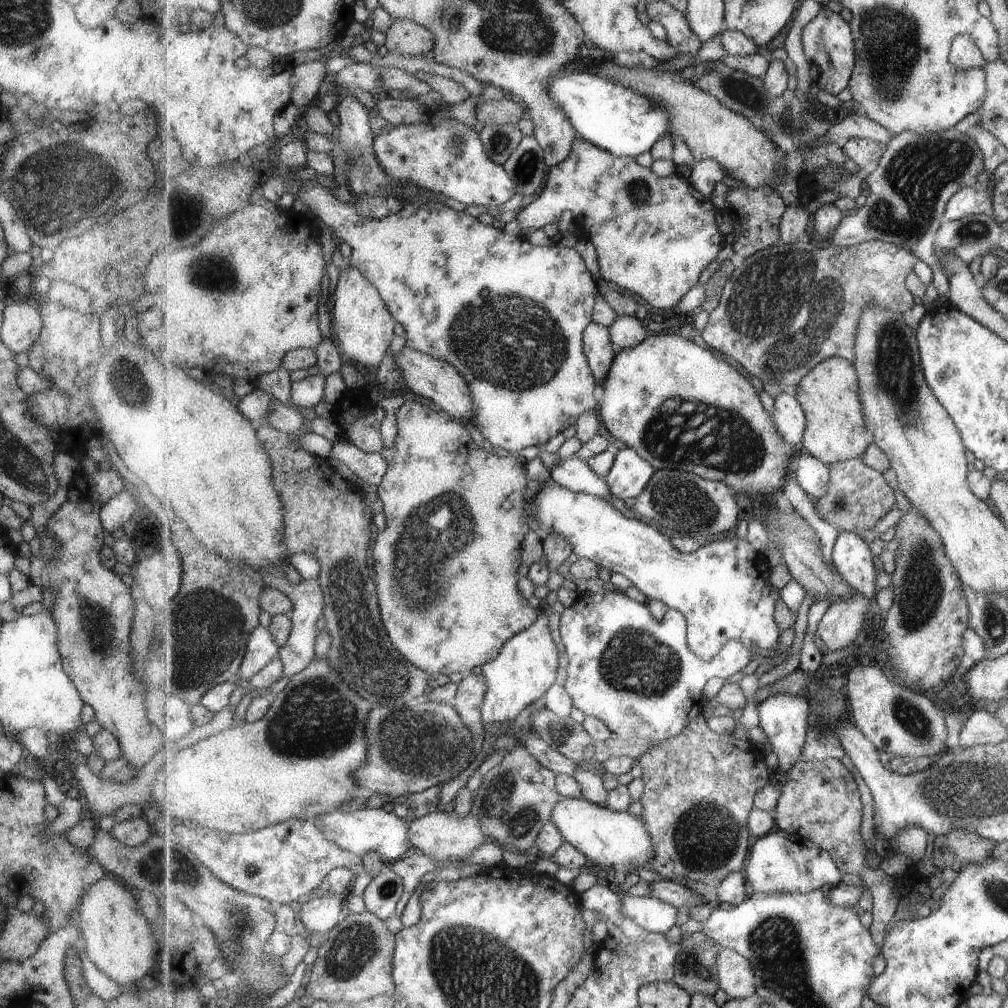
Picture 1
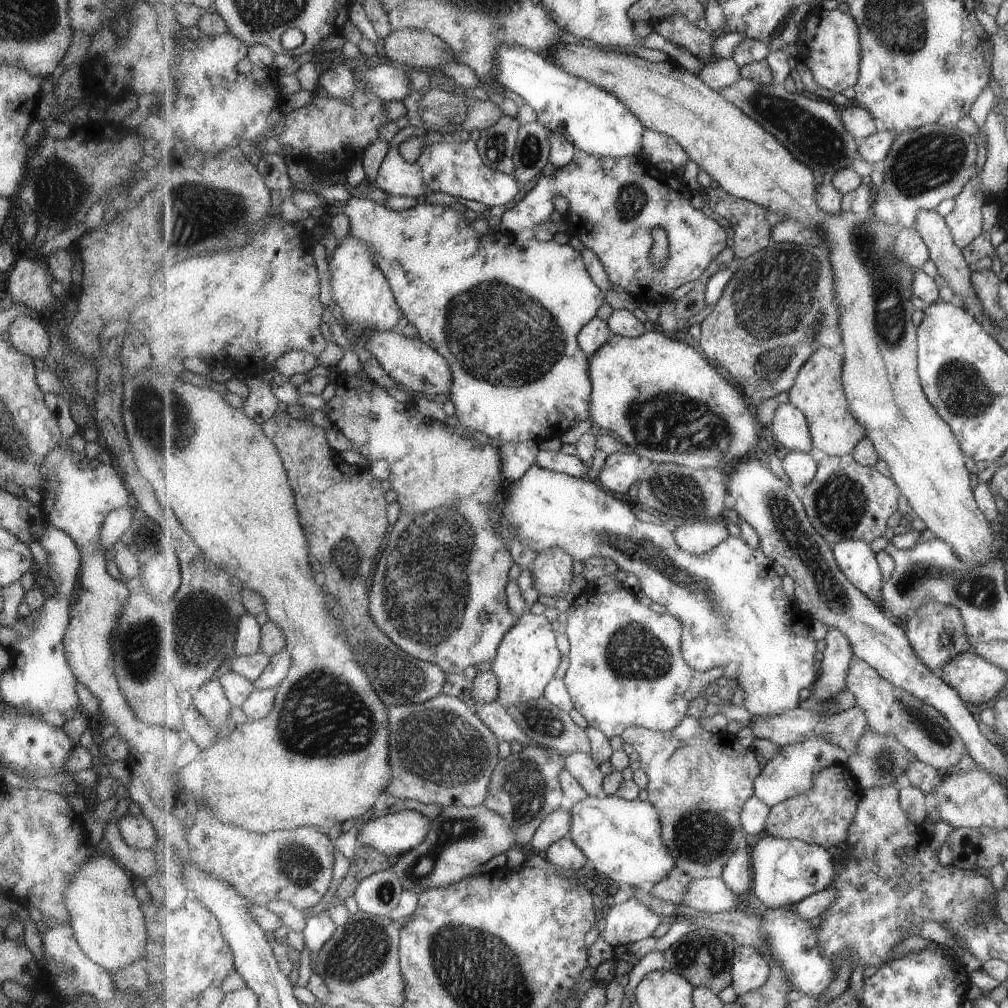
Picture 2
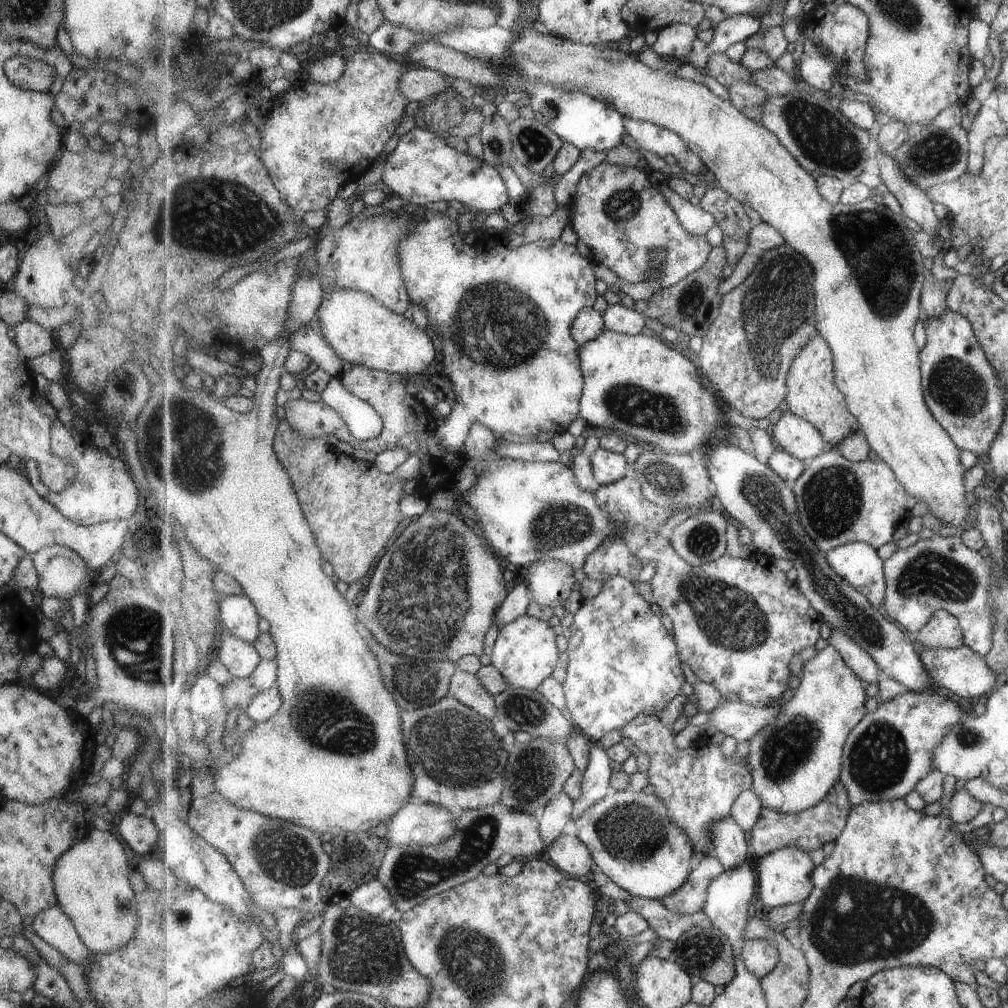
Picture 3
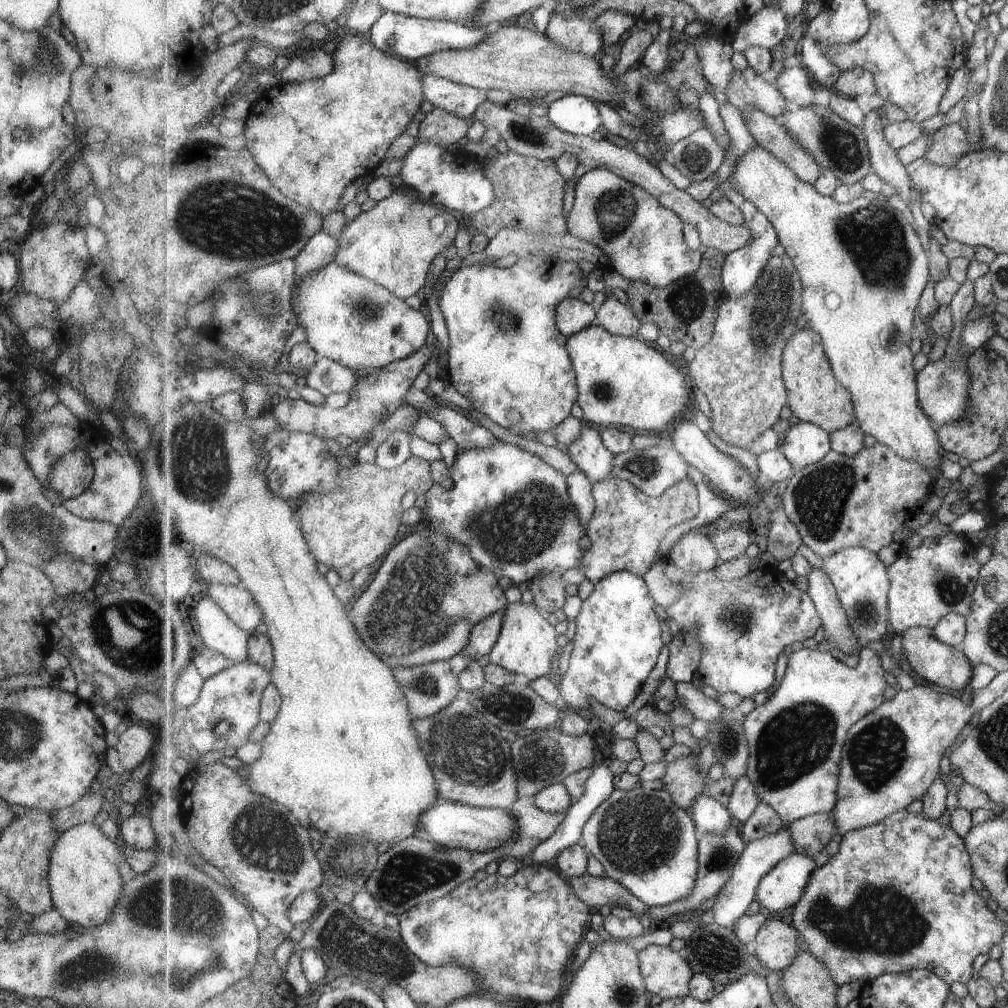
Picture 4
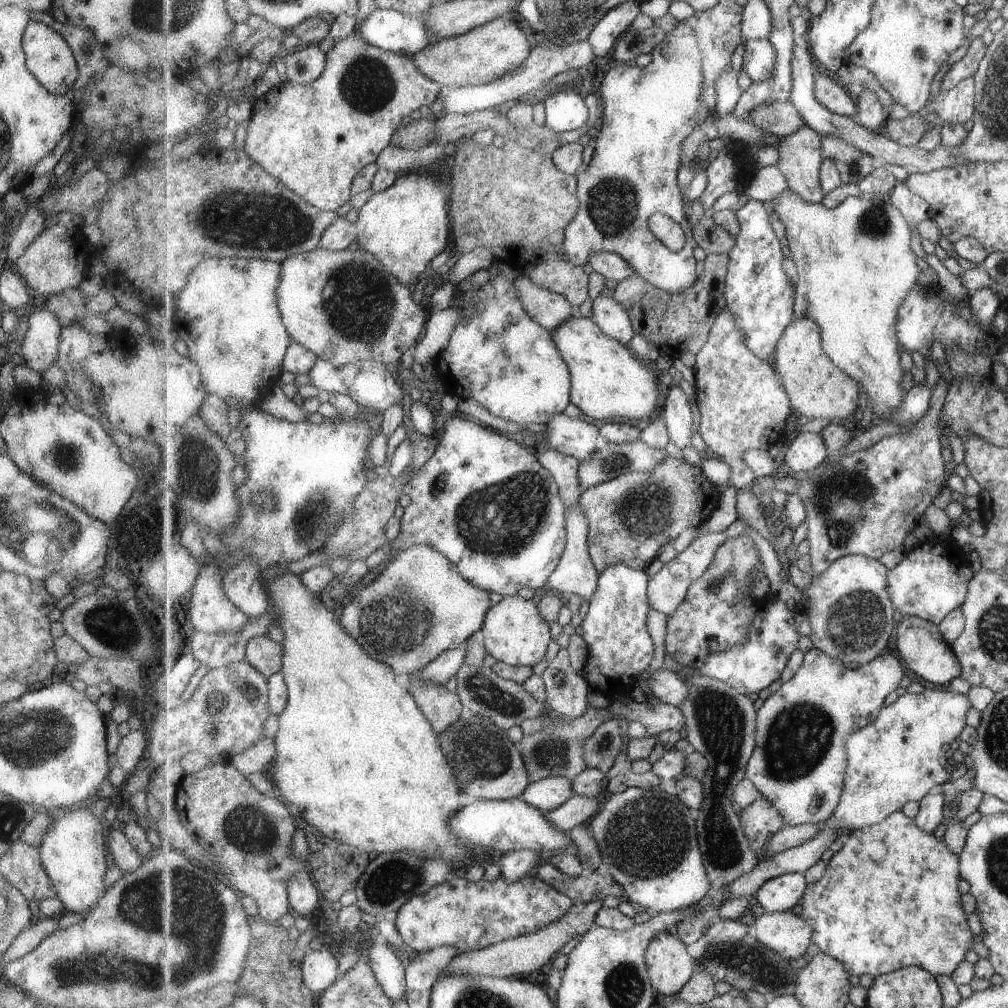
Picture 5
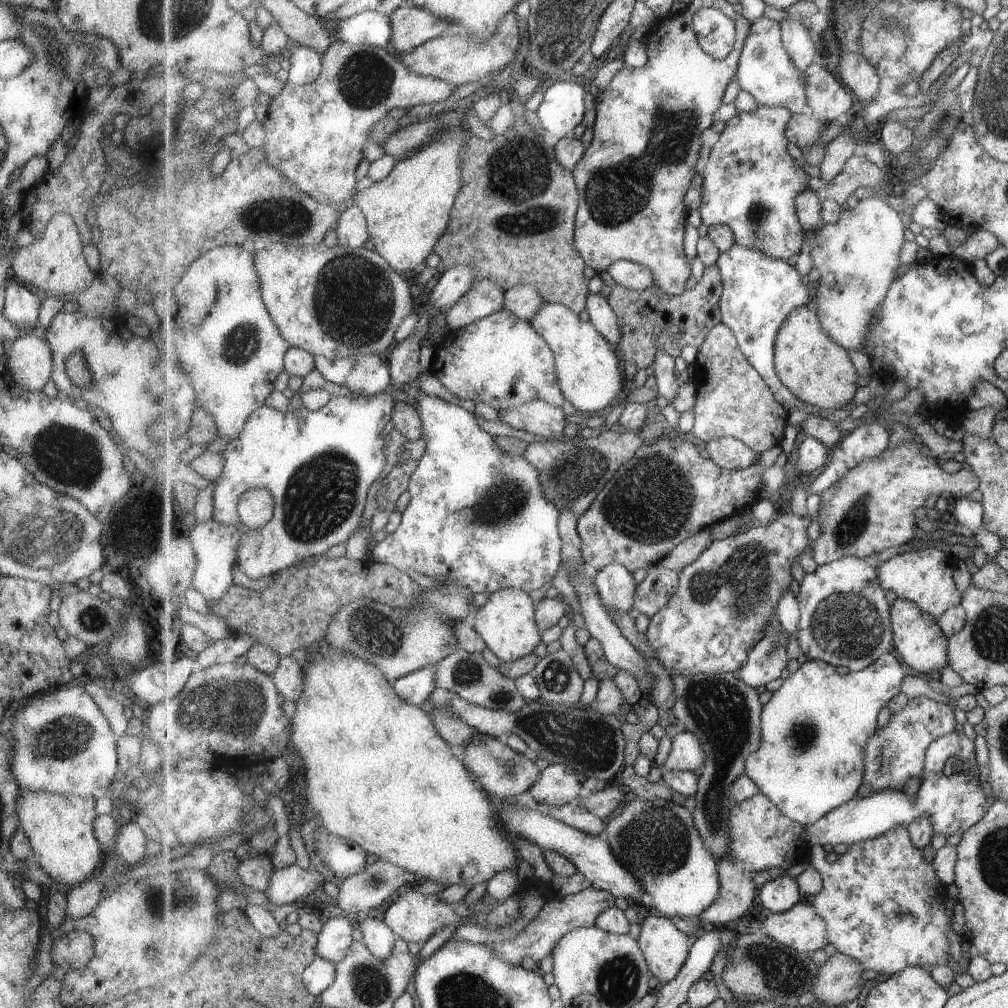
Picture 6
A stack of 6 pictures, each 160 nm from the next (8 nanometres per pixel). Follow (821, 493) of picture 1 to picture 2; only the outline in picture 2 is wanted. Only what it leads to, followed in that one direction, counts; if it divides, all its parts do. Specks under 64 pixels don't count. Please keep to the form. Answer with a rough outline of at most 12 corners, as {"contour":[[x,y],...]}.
{"contour":[[781,450],[787,479],[799,489],[817,474],[809,453]]}

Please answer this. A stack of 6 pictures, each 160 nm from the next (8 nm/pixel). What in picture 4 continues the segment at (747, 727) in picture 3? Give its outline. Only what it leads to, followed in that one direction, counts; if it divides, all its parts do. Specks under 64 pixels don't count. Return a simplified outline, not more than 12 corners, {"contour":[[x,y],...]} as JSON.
{"contour":[[691,682],[675,683],[675,704],[695,719],[715,722],[725,712]]}

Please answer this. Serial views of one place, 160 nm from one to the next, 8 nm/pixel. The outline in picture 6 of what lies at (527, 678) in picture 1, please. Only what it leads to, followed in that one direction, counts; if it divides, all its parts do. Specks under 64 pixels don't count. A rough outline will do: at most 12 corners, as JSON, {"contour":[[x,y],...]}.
{"contour":[[527,591],[490,594],[475,630],[503,663],[537,650],[537,606]]}

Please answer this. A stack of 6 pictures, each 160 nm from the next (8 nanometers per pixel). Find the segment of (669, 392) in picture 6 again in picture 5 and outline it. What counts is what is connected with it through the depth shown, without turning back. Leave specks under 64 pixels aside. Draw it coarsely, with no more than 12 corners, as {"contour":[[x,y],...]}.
{"contour":[[678,386],[668,390],[661,415],[672,442],[691,446],[693,406]]}

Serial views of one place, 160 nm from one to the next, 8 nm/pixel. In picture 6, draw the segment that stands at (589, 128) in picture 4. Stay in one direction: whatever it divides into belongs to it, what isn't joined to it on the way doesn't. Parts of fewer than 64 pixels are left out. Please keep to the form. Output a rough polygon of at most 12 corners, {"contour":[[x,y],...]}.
{"contour":[[583,85],[544,86],[537,118],[570,136],[585,118]]}

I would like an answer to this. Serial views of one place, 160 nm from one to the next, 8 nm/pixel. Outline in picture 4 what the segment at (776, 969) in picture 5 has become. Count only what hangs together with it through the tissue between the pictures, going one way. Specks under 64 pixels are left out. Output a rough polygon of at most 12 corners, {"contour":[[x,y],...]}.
{"contour":[[706,920],[683,951],[695,973],[727,986],[768,974],[752,946]]}

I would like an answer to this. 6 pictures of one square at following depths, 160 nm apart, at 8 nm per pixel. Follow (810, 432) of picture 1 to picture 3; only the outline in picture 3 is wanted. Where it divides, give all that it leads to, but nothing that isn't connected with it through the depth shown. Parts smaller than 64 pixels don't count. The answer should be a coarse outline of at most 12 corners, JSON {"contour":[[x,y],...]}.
{"contour":[[817,334],[788,372],[791,413],[858,463],[872,448]]}

